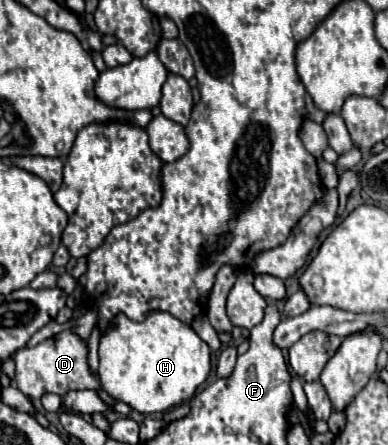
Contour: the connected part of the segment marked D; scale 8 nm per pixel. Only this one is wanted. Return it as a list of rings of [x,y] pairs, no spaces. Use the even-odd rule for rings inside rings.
[[[56,334],[52,340],[44,340],[38,346],[18,350],[16,382],[18,382],[18,388],[32,400],[40,398],[46,392],[54,392],[62,396],[68,390],[98,388],[98,376],[94,376],[86,364],[86,344],[76,334]]]

